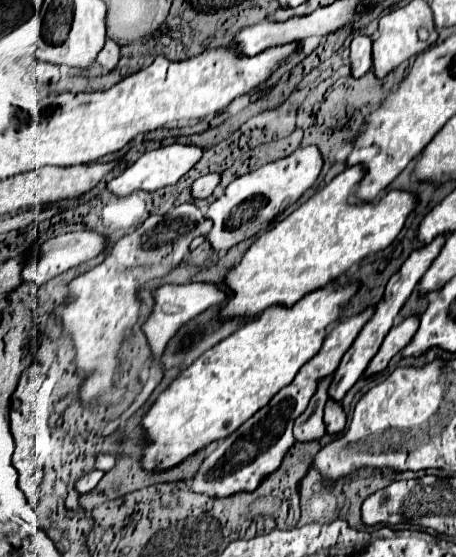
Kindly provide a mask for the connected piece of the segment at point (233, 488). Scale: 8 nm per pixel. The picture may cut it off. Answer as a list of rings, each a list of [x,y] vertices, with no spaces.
[[[370,307],[364,313],[338,323],[326,335],[318,355],[312,357],[298,371],[294,381],[288,387],[284,387],[282,391],[278,391],[278,395],[274,395],[270,399],[270,403],[266,407],[262,407],[262,411],[258,411],[258,415],[252,415],[242,427],[238,427],[238,431],[234,431],[234,435],[228,435],[222,443],[218,443],[218,447],[212,453],[206,455],[200,469],[188,481],[190,491],[224,499],[224,497],[232,497],[240,491],[254,491],[266,475],[274,473],[282,465],[282,459],[286,457],[288,449],[296,441],[292,435],[294,421],[306,411],[306,407],[320,383],[318,379],[324,379],[336,371],[342,355],[350,349],[350,345],[354,343],[354,339],[358,337],[358,333],[362,331],[362,327],[366,325],[366,321],[370,319],[372,313],[374,313],[374,309]]]

